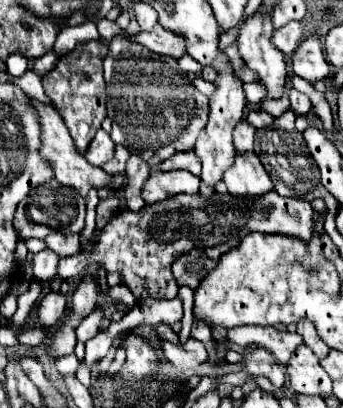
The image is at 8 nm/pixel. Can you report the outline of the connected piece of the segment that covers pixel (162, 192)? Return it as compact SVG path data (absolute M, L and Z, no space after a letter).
M156 170L144 184L142 198L146 204L156 204L176 194L198 194L200 178L190 174L188 170L160 172Z

